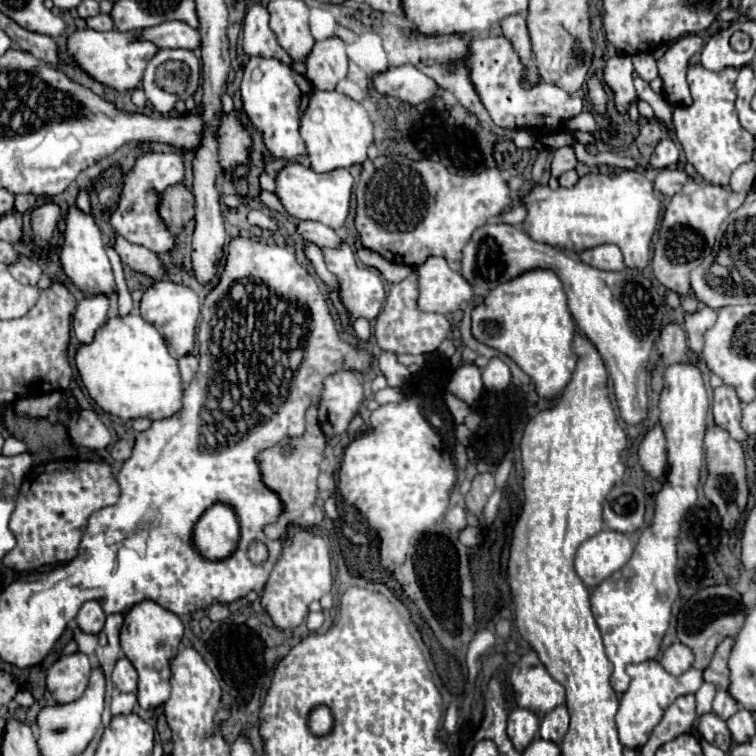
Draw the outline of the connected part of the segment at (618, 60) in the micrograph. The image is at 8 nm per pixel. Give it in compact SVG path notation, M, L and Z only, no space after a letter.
M618 54L606 62L606 84L612 88L620 112L626 112L628 104L632 100L638 100L630 72L630 56Z

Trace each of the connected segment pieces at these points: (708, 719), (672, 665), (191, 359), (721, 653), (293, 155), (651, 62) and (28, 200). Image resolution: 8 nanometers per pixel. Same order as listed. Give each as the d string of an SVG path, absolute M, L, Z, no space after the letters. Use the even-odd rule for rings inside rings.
M714 712L706 714L698 720L698 732L706 742L722 748L724 752L730 750L730 746L732 746L732 736L730 736L726 722L720 720L720 716L716 716Z
M674 642L674 644L670 644L670 646L664 650L664 654L662 654L662 658L660 658L660 664L662 664L670 674L680 676L680 674L684 674L684 672L692 666L692 660L694 660L692 650L690 650L688 646L680 644L680 642Z
M188 354L188 356L182 356L178 360L178 366L180 366L180 372L182 372L182 380L184 380L184 386L190 384L190 380L194 378L196 370L198 370L198 356L194 354Z
M724 638L720 642L720 646L714 652L714 658L710 662L710 666L704 670L704 680L714 684L718 690L726 690L730 684L730 672L728 672L728 656L732 650L734 638Z
M250 58L244 66L244 78L240 84L242 108L250 124L262 134L262 140L270 154L280 160L296 160L306 154L306 144L298 132L300 118L308 106L312 94L312 84L306 76L292 70L292 66L282 64L276 58Z
M634 54L632 64L634 64L634 70L640 74L640 78L646 82L652 82L658 76L656 60L652 54Z
M18 194L14 198L14 210L16 212L26 212L32 206L36 206L36 196L32 196L32 194Z

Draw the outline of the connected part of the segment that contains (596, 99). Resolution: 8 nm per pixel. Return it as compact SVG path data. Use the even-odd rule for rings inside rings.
M596 74L588 76L586 84L588 84L588 100L592 104L592 110L596 114L606 114L606 104L608 104L608 94L604 90L606 84Z

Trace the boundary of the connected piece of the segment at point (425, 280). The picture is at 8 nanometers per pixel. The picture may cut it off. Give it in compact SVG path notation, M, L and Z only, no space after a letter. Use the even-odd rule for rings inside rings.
M430 256L424 264L412 266L412 272L418 276L418 308L422 312L456 312L464 302L474 298L470 284L460 276L460 272L450 270L444 258Z

